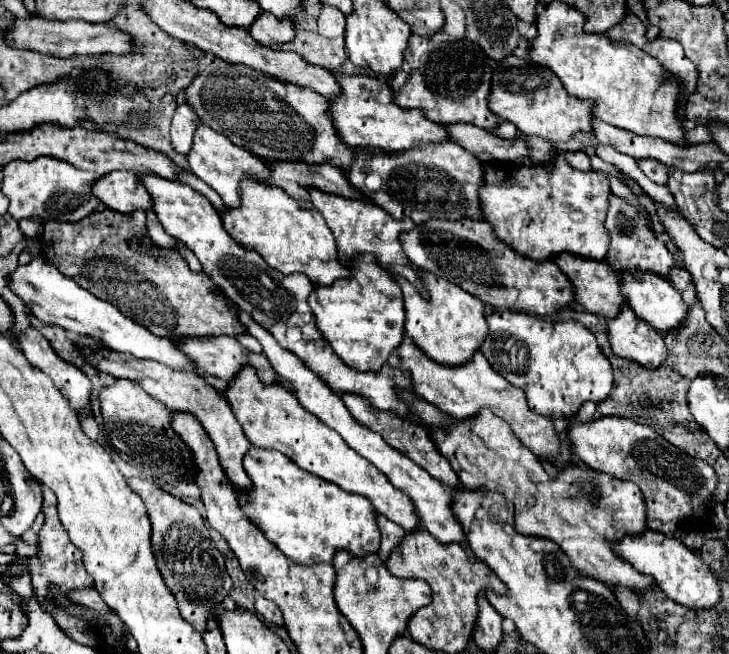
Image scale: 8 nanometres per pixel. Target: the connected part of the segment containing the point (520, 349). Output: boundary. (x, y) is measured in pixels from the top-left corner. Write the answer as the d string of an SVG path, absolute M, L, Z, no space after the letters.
M498 310L486 316L488 338L480 352L512 386L526 392L528 406L548 418L570 418L586 402L600 402L612 390L612 366L594 334L578 320L552 322L532 314Z

